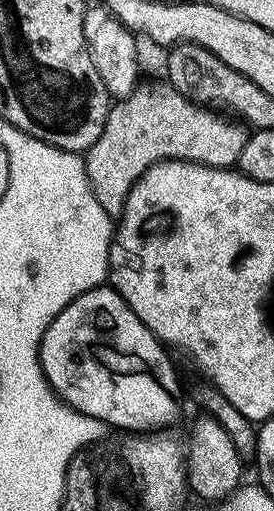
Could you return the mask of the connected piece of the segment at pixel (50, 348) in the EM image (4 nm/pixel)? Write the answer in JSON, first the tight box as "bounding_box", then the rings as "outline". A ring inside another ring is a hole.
{"bounding_box":[40,284,180,432],"outline":[[[101,284],[95,286],[90,292],[78,296],[70,304],[66,304],[66,308],[62,308],[62,312],[58,312],[58,316],[52,321],[50,328],[46,328],[46,336],[42,336],[40,341],[40,364],[50,388],[70,408],[74,408],[86,416],[94,416],[109,427],[117,426],[120,430],[128,430],[124,432],[164,432],[171,427],[168,425],[180,414],[180,382],[176,379],[176,370],[172,367],[167,352],[169,353],[165,343],[152,334],[150,328],[146,328],[146,324],[142,324],[142,320],[138,320],[138,316],[134,316],[134,312],[128,307],[123,296],[111,285]]]}

